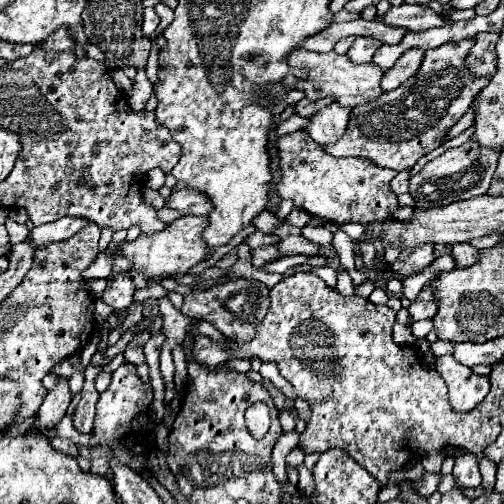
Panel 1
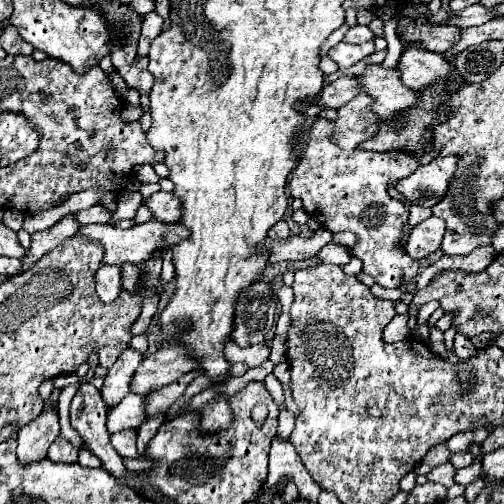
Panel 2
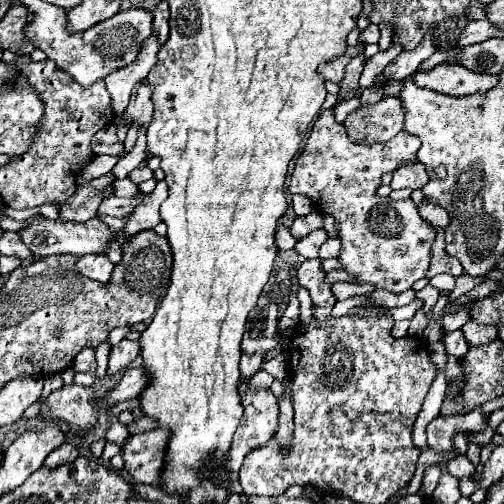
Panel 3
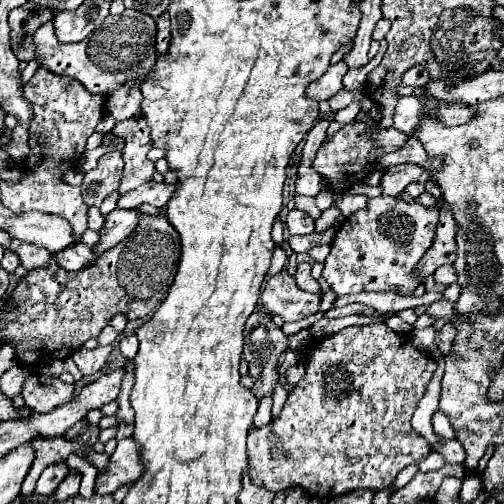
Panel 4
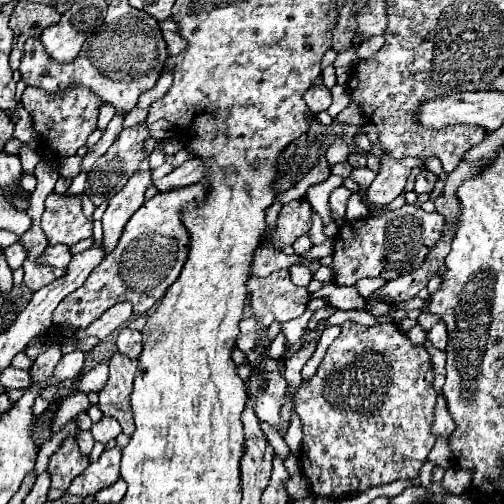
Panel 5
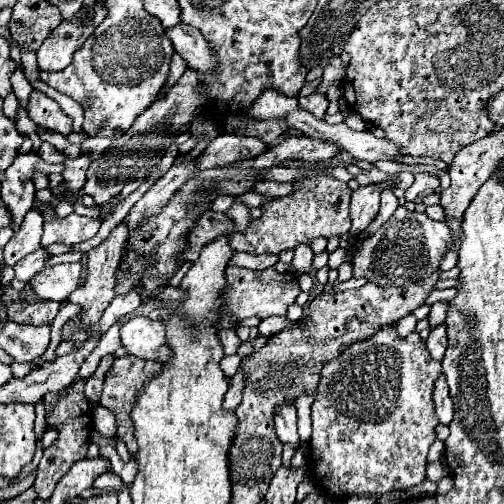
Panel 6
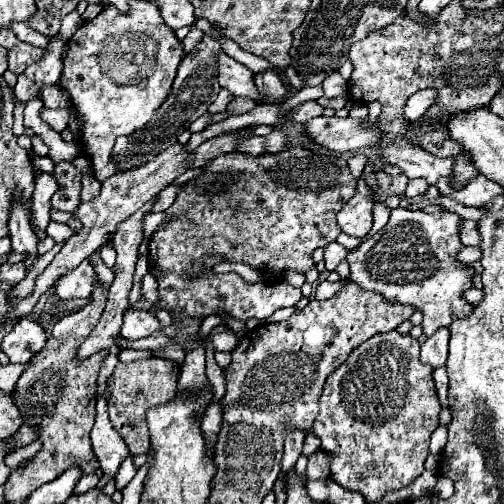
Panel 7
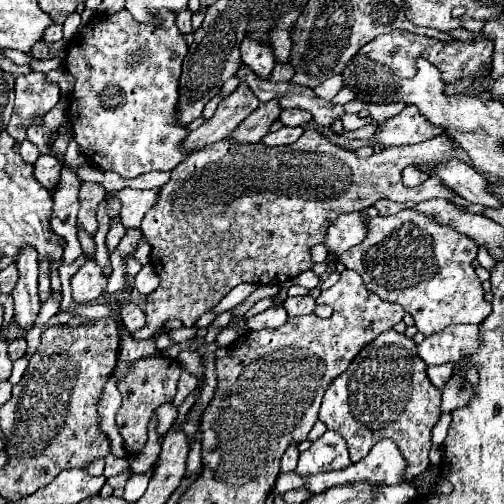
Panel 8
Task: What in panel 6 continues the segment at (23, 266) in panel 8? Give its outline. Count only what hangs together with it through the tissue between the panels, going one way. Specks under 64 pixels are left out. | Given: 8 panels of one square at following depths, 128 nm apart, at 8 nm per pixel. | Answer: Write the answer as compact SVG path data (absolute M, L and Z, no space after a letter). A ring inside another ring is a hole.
M20 154L14 164L2 176L2 200L12 216L10 228L20 230L26 212L34 204L34 174L62 173L62 164L44 162L38 154Z

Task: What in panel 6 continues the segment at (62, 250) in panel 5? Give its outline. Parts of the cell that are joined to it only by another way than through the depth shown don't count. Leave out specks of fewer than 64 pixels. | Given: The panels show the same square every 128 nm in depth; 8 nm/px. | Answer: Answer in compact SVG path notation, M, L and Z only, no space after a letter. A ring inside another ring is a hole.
M40 248L40 250L36 250L36 252L32 252L32 254L28 254L26 258L22 258L16 266L14 266L14 278L16 280L22 280L22 282L26 282L26 280L30 280L36 272L40 272L42 268L44 268L44 260L48 258L48 254Z

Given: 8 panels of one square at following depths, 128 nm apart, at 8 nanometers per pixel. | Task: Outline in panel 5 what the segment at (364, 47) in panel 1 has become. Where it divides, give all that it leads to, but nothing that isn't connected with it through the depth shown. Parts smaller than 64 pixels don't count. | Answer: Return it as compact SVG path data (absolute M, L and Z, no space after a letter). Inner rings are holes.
M326 86L310 88L304 94L304 102L312 114L320 114L320 112L328 110L328 106L332 104L332 96L330 96L330 90Z

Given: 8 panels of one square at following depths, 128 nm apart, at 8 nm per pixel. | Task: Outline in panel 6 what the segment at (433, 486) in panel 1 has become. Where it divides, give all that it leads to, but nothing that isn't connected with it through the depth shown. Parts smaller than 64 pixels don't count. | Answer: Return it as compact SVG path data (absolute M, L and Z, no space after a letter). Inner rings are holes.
M440 374L434 386L434 404L436 404L436 416L442 424L450 424L452 420L452 400L448 396L448 384L444 376Z

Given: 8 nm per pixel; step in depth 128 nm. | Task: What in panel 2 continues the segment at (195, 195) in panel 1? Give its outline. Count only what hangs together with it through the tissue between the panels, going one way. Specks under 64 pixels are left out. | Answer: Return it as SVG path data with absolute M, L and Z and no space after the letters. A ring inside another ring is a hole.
M164 190L154 192L150 198L146 198L146 206L154 214L154 220L162 224L170 224L180 218L180 204L176 204L172 192L164 192Z

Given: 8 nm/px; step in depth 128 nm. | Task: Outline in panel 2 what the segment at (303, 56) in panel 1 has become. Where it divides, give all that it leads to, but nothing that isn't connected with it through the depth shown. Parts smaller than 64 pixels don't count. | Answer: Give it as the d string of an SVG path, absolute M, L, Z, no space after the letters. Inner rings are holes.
M380 64L366 68L362 74L362 90L376 100L374 108L386 120L420 104L420 94L402 84L400 72L396 68L382 68Z

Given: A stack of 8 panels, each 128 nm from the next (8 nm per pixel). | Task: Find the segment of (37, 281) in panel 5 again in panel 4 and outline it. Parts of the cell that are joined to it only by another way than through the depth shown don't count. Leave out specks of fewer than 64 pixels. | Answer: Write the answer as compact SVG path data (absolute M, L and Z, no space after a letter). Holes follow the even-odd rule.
M12 240L10 250L20 256L20 262L28 272L36 270L36 268L46 268L48 260L52 258L52 254L46 248L36 246L36 244L28 244L28 242L20 242L20 240Z

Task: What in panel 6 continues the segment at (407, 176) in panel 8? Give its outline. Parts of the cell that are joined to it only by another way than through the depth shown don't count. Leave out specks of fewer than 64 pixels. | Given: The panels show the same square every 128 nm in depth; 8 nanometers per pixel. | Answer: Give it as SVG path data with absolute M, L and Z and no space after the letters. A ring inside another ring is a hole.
M420 172L414 176L414 184L406 190L406 200L416 200L424 190L436 190L440 186L438 176L428 174L428 172Z

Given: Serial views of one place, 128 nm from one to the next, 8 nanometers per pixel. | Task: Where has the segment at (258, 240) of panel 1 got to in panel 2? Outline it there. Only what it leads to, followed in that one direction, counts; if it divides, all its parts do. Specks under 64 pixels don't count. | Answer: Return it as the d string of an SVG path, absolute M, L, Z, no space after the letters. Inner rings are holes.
M318 228L310 238L292 236L286 242L267 238L264 244L260 244L260 248L270 254L269 262L276 264L283 261L310 260L330 240L332 240L332 232L328 228Z

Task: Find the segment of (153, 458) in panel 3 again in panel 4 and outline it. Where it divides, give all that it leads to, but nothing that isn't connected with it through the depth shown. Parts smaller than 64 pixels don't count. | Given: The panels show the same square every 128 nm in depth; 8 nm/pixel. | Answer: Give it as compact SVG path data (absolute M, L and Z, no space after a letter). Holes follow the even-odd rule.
M132 438L120 440L116 452L110 456L110 462L96 478L96 494L112 494L116 488L128 484L128 480L136 480L140 476L140 462L136 460L136 444Z

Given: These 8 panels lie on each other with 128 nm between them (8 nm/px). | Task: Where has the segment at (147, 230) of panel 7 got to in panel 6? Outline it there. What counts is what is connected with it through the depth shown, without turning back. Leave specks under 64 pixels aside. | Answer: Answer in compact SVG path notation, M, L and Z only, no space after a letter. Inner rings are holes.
M249 191L242 195L236 196L236 199L247 205L249 208L260 207L262 204L268 202L268 197L260 195L254 191Z

